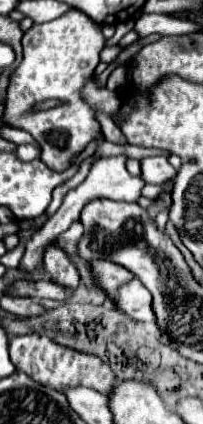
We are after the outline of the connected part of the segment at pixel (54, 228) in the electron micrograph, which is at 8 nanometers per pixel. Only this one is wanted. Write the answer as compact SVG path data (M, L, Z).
M125 156L99 158L99 160L91 166L91 172L89 172L89 176L85 178L85 182L79 184L77 188L73 188L73 190L65 196L61 208L43 224L41 230L37 230L37 232L31 236L31 240L27 242L27 248L25 248L25 256L23 256L21 264L19 264L21 270L31 272L31 270L35 270L37 266L41 266L41 252L51 244L51 238L55 238L55 234L67 230L67 226L71 226L71 222L73 222L75 218L79 218L79 214L81 214L81 210L83 210L83 206L85 206L87 202L99 200L99 198L117 200L117 202L135 202L135 200L141 196L141 188L143 188L145 182L143 182L139 176L131 176L131 174L127 172L125 160L127 160Z

